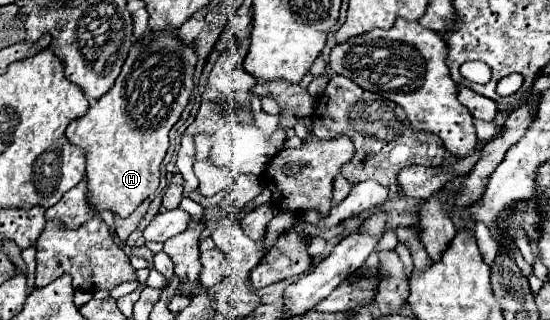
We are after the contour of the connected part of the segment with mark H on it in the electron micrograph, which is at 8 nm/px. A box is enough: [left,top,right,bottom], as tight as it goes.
[66,31,196,219]

